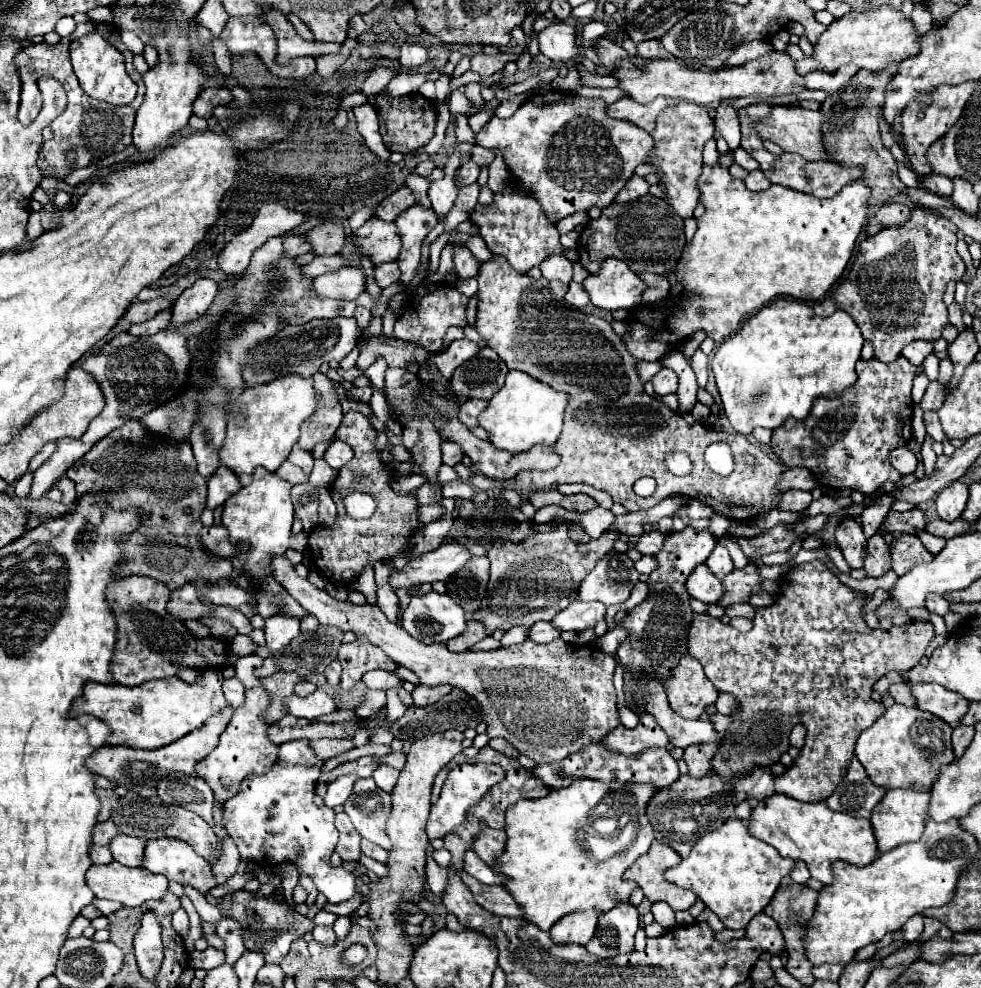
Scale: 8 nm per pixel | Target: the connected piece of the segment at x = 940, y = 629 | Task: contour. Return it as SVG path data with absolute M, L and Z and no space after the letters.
M931 613L930 614L930 622L934 626L935 630L935 639L930 643L929 647L927 648L927 651L925 652L925 656L930 657L934 651L934 649L938 646L941 646L947 641L949 638L950 632L947 629L947 626L944 622L943 617Z

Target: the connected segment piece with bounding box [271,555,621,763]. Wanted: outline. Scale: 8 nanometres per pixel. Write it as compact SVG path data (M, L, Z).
M277 555L271 561L273 577L311 613L321 625L333 625L341 631L353 631L359 639L381 647L395 663L411 669L423 685L435 687L449 683L473 695L487 723L489 737L507 739L519 753L525 753L535 763L551 763L583 749L587 743L601 741L621 721L615 709L617 697L613 689L615 659L601 653L595 645L579 647L555 639L551 643L535 643L527 639L523 645L499 647L495 651L453 653L441 643L425 645L413 639L399 625L391 623L377 605L353 605L337 601L327 591L317 589L307 579L299 577L295 565Z

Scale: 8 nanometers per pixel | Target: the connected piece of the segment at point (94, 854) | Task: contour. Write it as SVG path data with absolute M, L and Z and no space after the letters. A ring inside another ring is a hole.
M93 845L91 849L89 849L89 855L91 855L91 859L93 859L93 863L109 863L109 861L113 861L113 855L111 855L111 851L107 849L107 847L99 847L99 845Z

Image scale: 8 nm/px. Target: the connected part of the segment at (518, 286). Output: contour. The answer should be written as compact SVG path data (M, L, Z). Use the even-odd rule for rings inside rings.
M493 255L489 261L481 263L477 281L479 311L475 329L487 341L487 347L495 349L509 369L529 373L553 389L571 395L565 409L565 427L555 443L561 463L551 471L521 471L517 477L505 481L475 473L471 483L477 489L515 489L521 495L531 495L551 491L561 483L587 483L609 493L613 501L621 503L627 511L649 509L671 495L697 499L729 521L757 519L769 511L779 511L785 493L779 487L783 465L745 435L725 435L705 423L689 425L663 401L649 397L643 391L643 383L639 383L635 357L605 319L561 305L561 301L553 299L549 283L525 277L501 255ZM723 439L729 443L735 457L735 469L727 477L711 473L703 461L705 449ZM671 451L683 451L691 457L693 471L689 475L677 477L665 467L665 455ZM745 451L757 457L757 471L747 471L745 463L741 463L741 453ZM641 477L653 477L657 481L657 489L651 497L643 499L633 493L633 483Z

